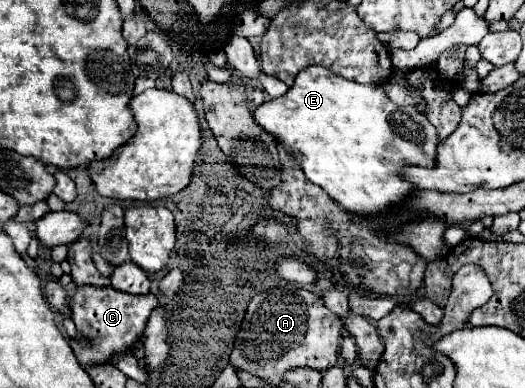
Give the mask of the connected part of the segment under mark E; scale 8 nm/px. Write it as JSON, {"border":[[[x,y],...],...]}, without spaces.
{"border":[[[306,67],[296,75],[294,85],[276,99],[270,99],[254,109],[254,121],[302,165],[308,181],[322,187],[344,211],[362,217],[386,213],[402,203],[414,187],[398,179],[404,165],[430,165],[436,155],[436,129],[414,107],[398,107],[384,95],[382,85],[360,85],[326,71],[324,67]]]}

